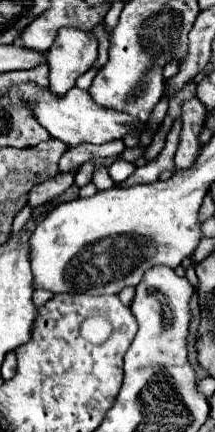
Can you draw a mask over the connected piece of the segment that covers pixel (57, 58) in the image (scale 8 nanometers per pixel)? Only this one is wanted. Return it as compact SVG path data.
M64 27L48 51L52 95L64 95L98 57L98 39L92 31Z

